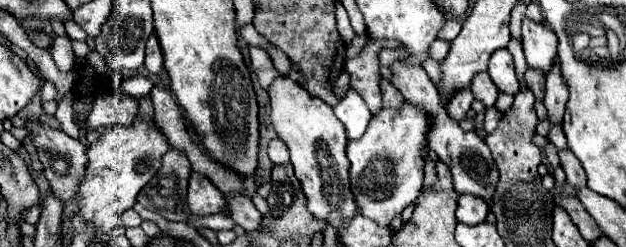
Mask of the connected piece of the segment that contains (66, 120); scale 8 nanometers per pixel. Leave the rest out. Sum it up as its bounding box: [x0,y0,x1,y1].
[54,91,80,137]

